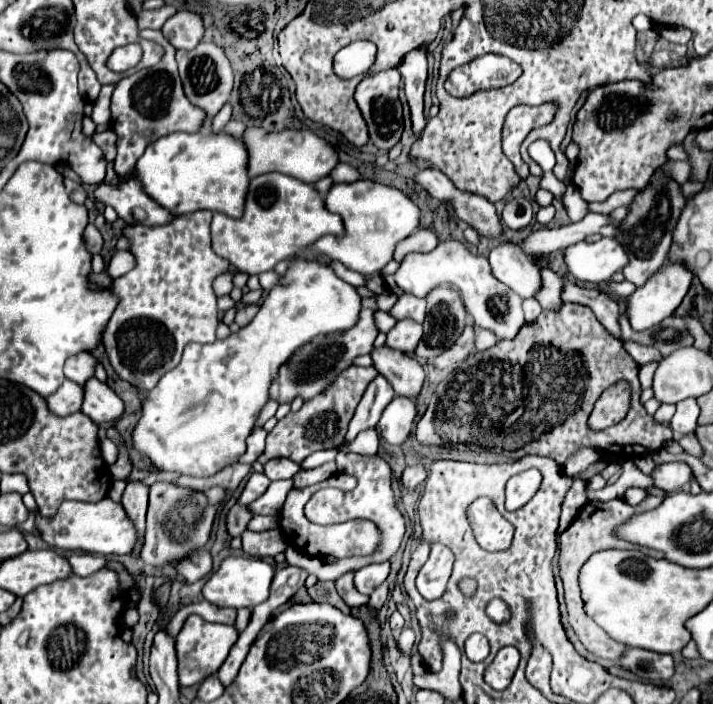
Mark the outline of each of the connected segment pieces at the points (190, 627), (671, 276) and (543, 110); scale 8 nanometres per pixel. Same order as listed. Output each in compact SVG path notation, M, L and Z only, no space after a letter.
M191 614L185 620L185 624L177 636L177 660L179 660L179 682L181 682L181 686L193 686L197 682L203 682L207 676L215 674L221 668L221 664L225 662L235 640L237 640L235 626L211 624L211 622L205 622L201 616Z
M665 260L663 268L653 274L641 288L637 288L629 298L627 298L627 316L629 316L629 324L633 330L643 332L647 328L657 326L661 320L665 320L667 316L673 314L673 310L681 304L685 292L689 290L693 280L691 270L685 264L671 264L669 260Z
M541 104L541 106L517 106L513 108L502 129L502 150L503 154L513 162L515 172L525 180L529 176L529 166L521 160L519 146L525 140L525 136L535 126L545 126L553 120L557 114L557 104Z

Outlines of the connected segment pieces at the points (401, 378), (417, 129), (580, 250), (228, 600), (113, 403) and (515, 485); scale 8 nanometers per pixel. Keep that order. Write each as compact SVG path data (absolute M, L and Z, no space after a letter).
M383 346L379 350L375 348L371 352L371 358L375 362L377 372L391 382L397 396L405 396L411 400L419 396L423 388L425 372L423 366L413 356Z
M417 48L409 52L399 66L399 72L403 76L403 90L405 98L411 108L411 120L413 120L413 132L419 136L425 126L427 118L423 114L423 92L425 92L425 80L427 80L427 54L425 48Z
M601 238L599 242L577 242L565 248L567 274L583 284L601 284L611 280L611 274L623 270L627 254L615 238Z
M229 556L223 560L217 572L211 574L207 584L203 586L203 596L215 604L215 606L229 606L229 608L253 608L269 598L269 586L273 580L273 568L255 558L245 558L245 556Z
M89 378L83 384L81 412L95 424L113 424L123 414L123 402L107 384L99 382L97 378Z
M535 468L525 470L525 472L509 478L509 482L507 482L507 502L505 502L507 510L517 510L523 504L527 504L535 496L539 484L541 484L541 474Z

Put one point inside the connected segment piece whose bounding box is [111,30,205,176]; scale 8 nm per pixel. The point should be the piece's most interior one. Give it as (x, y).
(152, 104)

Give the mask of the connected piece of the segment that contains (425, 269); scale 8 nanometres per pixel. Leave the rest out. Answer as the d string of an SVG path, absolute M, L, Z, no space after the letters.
M455 240L439 242L439 246L427 254L405 256L399 269L395 274L388 275L385 282L391 290L397 286L401 292L409 292L409 294L415 294L419 298L423 298L435 286L457 286L463 304L465 304L467 312L471 314L475 326L491 330L499 340L513 340L517 336L517 332L525 326L523 308L521 308L523 298L517 296L505 284L501 284L491 274L487 258L473 256L465 248L465 244L455 242Z

